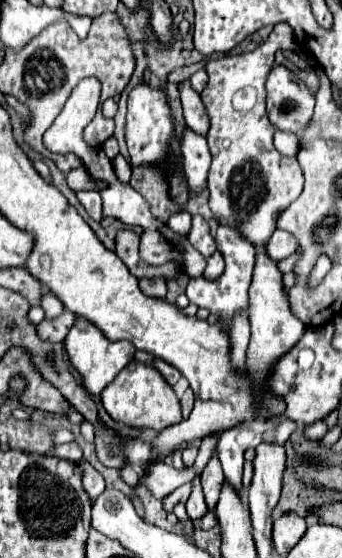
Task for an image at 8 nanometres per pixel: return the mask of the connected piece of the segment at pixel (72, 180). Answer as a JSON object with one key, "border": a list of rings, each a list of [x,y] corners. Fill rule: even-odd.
{"border":[[[79,167],[75,171],[71,171],[67,175],[67,183],[75,189],[75,191],[101,191],[105,187],[103,181],[93,179],[85,167]]]}

